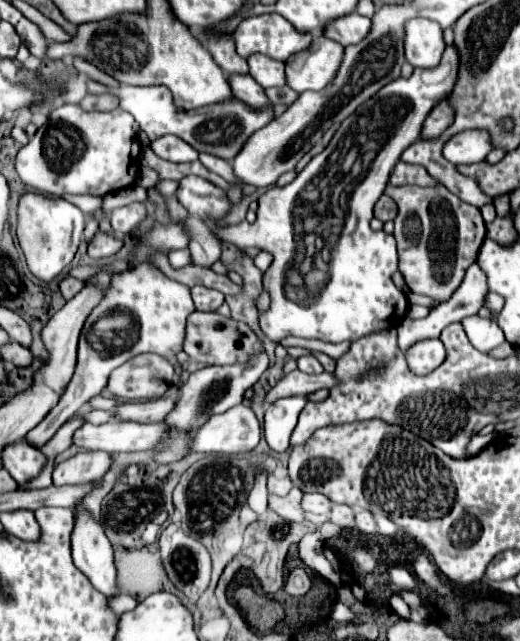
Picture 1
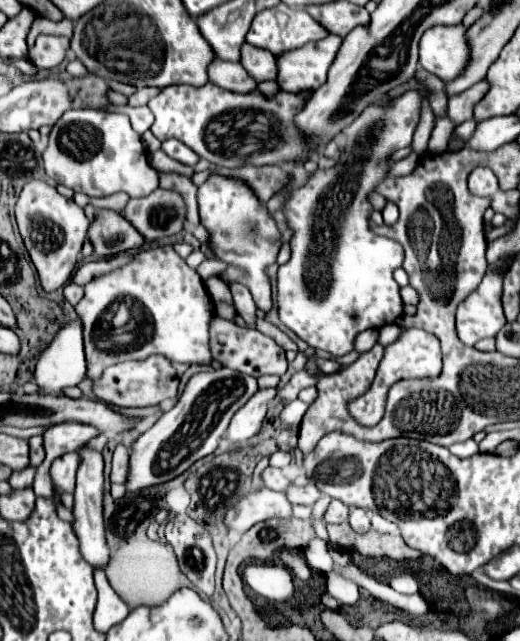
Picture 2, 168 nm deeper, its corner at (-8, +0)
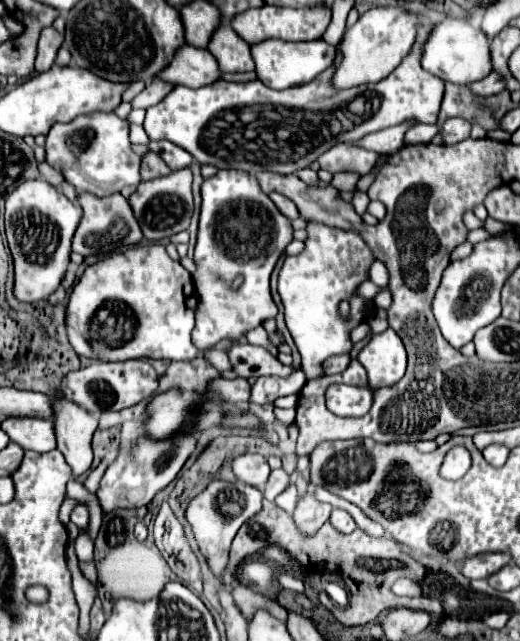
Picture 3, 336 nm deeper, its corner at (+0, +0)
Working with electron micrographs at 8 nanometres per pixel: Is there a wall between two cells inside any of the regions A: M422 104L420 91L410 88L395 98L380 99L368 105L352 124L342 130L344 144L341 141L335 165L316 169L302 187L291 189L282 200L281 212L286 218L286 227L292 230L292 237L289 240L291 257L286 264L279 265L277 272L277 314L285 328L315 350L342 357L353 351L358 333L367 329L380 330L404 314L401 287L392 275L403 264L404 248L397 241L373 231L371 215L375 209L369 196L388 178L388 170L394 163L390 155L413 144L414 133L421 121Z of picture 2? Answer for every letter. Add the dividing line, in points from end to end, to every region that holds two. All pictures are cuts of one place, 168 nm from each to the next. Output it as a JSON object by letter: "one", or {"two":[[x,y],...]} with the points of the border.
{"A":"one"}

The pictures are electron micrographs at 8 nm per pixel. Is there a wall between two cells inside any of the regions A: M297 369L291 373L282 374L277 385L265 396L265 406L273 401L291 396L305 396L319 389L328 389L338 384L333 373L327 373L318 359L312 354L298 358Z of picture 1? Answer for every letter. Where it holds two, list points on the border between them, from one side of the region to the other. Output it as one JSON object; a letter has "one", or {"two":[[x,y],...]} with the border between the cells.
{"A":{"two":[[297,369],[306,373],[324,371]]}}

